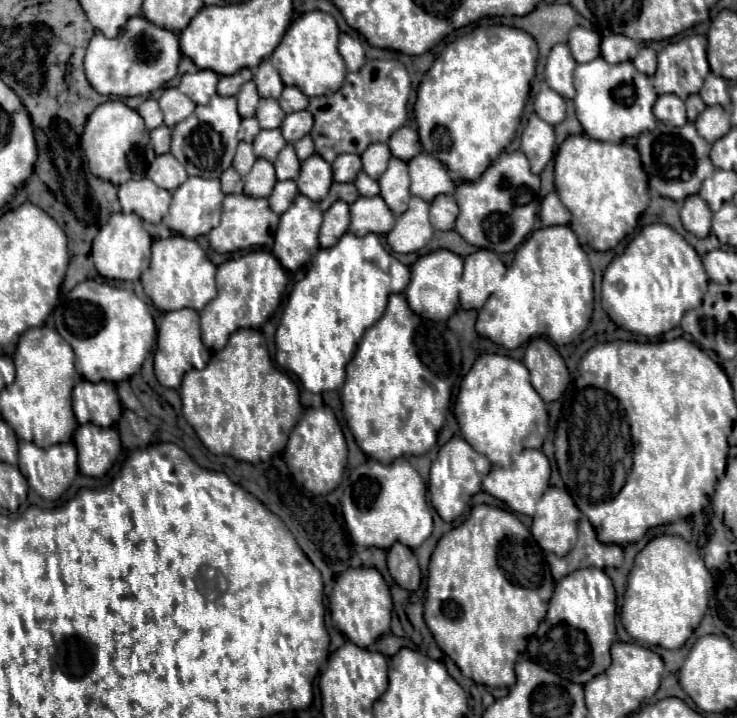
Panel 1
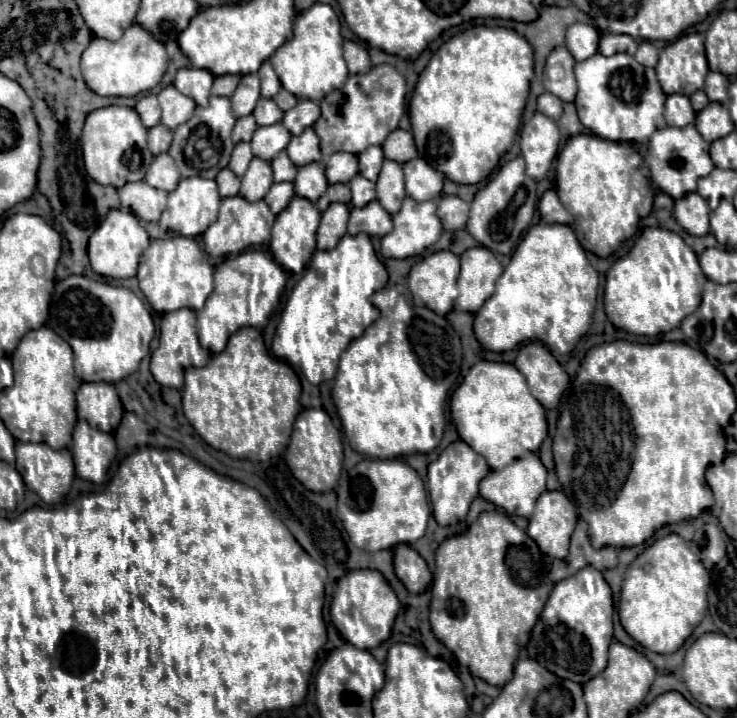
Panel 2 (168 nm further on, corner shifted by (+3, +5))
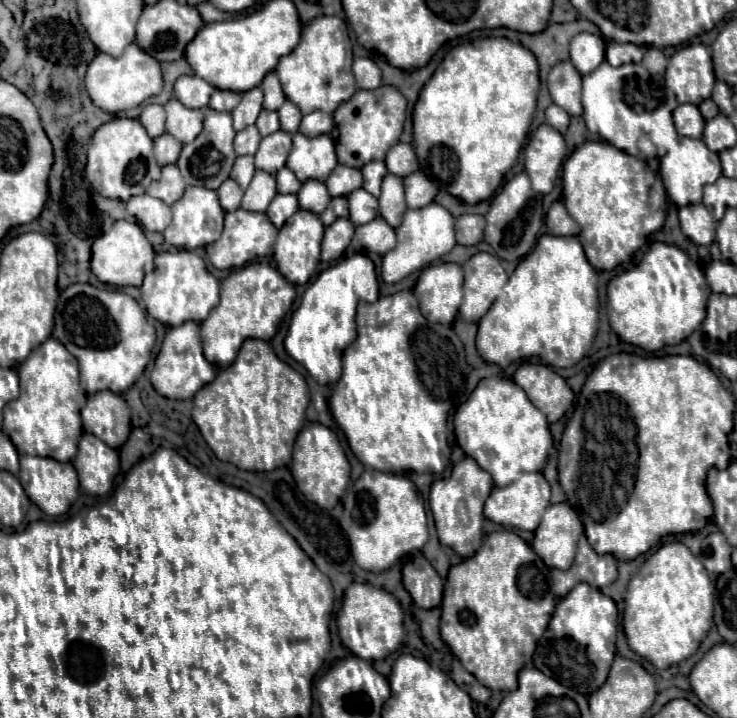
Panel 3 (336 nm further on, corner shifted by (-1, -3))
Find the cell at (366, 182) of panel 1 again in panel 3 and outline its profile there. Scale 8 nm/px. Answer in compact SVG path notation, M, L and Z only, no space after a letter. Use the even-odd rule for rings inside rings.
M357 188L355 192L351 192L347 196L349 200L349 220L359 226L359 224L367 224L369 220L373 220L379 212L377 212L377 198L369 192L365 192L363 188Z

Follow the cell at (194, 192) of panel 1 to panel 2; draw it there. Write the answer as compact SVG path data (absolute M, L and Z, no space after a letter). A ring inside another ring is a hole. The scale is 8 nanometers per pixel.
M193 176L193 180L183 178L179 182L179 186L173 192L169 192L167 210L165 210L159 226L165 226L165 230L181 234L181 236L203 234L209 228L209 224L213 224L217 220L219 204L221 204L221 196L217 192L215 180L201 180L199 176Z

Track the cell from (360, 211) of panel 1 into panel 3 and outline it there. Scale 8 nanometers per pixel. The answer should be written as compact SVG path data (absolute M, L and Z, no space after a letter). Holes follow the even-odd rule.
M377 216L377 220L371 220L369 224L357 226L355 236L351 246L359 252L375 252L375 254L385 254L393 248L395 244L395 230Z

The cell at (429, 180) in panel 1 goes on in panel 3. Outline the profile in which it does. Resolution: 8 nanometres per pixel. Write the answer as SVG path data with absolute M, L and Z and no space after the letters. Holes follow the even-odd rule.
M421 170L413 172L413 176L405 176L403 184L409 208L423 208L425 204L431 204L439 192L437 186Z

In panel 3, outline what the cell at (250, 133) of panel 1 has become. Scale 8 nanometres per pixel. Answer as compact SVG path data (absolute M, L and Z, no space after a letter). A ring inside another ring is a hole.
M249 126L249 128L241 130L241 132L237 132L237 136L235 136L235 152L237 152L237 156L255 154L259 142L261 142L261 134L257 132L257 126Z

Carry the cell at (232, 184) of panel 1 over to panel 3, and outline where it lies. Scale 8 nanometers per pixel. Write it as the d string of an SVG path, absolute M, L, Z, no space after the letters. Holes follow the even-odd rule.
M225 180L225 184L221 184L221 188L217 190L219 194L219 200L221 200L221 206L225 212L233 212L239 208L241 204L241 198L243 198L243 190L241 186L235 182L235 180Z

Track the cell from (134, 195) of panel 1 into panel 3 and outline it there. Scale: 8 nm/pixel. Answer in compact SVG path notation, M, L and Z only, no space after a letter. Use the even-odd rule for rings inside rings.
M149 194L131 196L127 200L127 212L151 232L163 232L171 224L171 206Z

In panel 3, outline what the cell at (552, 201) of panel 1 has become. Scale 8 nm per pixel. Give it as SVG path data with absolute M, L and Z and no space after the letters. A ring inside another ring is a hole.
M555 202L549 208L549 212L545 216L545 224L547 224L549 234L555 234L555 236L575 236L575 234L579 234L577 222L567 214L567 210L561 202Z

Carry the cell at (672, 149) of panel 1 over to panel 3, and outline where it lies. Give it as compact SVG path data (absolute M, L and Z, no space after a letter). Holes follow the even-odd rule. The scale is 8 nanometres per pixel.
M681 138L675 148L671 148L663 158L659 166L659 174L663 178L663 186L667 190L667 196L677 204L699 204L703 196L703 186L713 184L721 176L721 162L717 154L707 150L707 146L701 140L693 138Z

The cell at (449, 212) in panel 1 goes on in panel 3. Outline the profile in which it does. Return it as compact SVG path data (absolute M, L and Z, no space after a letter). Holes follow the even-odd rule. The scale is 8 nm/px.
M463 214L455 218L457 244L467 244L467 246L477 244L483 238L483 226L485 226L485 218L477 214Z

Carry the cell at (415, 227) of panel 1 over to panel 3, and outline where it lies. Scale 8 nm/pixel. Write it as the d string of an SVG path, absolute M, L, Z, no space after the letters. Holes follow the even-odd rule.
M437 202L419 208L419 210L407 210L403 216L401 226L397 228L397 246L389 250L383 256L383 268L381 268L381 278L385 282L399 282L411 272L425 268L427 264L435 262L443 254L447 254L455 246L455 230L453 230L453 216L449 220L449 212L439 206Z

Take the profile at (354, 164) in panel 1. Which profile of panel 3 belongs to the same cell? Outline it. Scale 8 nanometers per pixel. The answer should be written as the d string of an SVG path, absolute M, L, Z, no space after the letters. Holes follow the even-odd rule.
M337 164L337 168L331 172L331 176L325 180L325 184L327 184L329 194L333 198L335 196L345 196L345 194L361 188L363 176L361 176L361 170L357 170L357 168Z

